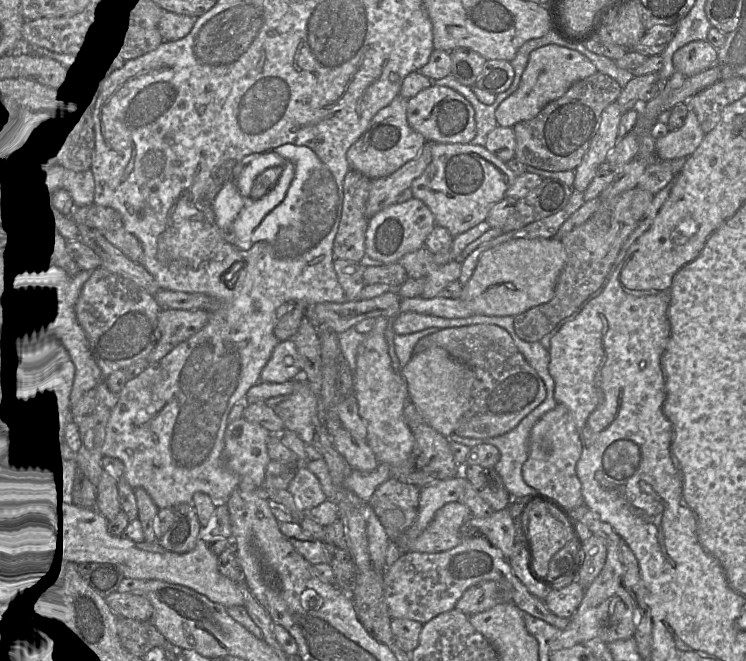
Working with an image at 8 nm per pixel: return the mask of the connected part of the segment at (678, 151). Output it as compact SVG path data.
M688 110L684 125L656 140L655 150L658 160L687 158L700 145L704 132L693 110Z

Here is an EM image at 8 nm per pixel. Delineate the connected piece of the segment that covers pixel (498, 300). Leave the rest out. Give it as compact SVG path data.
M556 238L514 239L483 252L459 299L473 315L513 316L548 302L567 254Z

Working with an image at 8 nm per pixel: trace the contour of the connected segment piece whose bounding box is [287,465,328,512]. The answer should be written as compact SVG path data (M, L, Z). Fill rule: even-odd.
M305 465L297 470L287 490L303 512L308 512L328 500L318 478Z

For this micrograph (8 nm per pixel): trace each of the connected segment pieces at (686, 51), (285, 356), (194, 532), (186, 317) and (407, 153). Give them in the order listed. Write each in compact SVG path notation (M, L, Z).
M707 40L690 42L673 54L674 69L686 77L691 77L717 66L717 52Z
M292 339L279 342L261 372L262 382L284 383L302 376L302 360Z
M178 504L173 508L174 523L157 543L168 551L184 554L192 551L197 540L203 537L203 527L192 504Z
M161 309L158 314L161 338L145 360L149 364L161 360L177 345L200 331L208 318L209 312L205 310Z
M398 95L388 106L378 111L367 131L347 151L351 169L374 180L391 175L419 155L427 140L409 125L407 106L408 99Z

